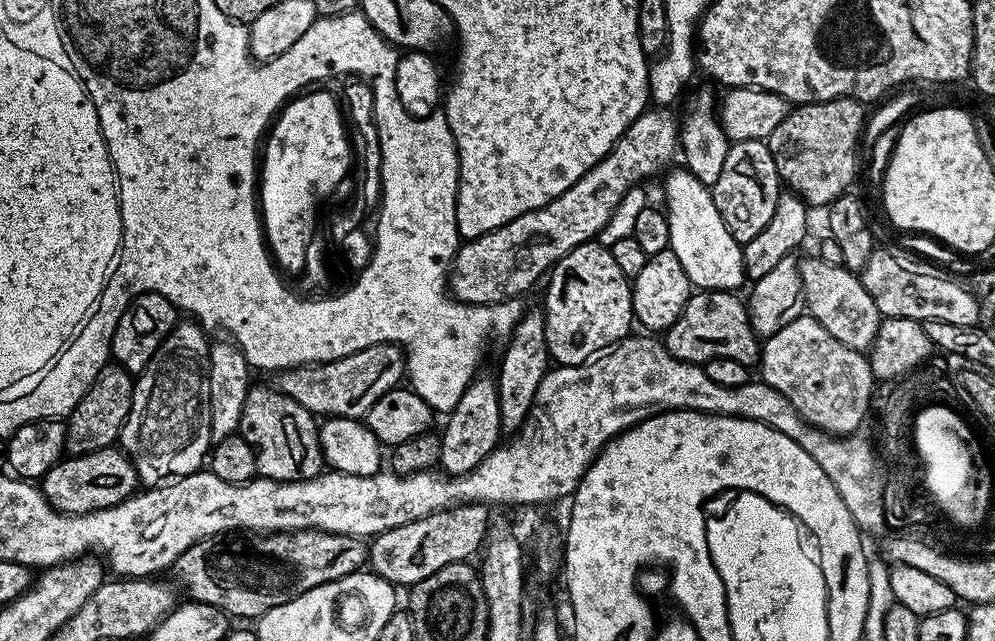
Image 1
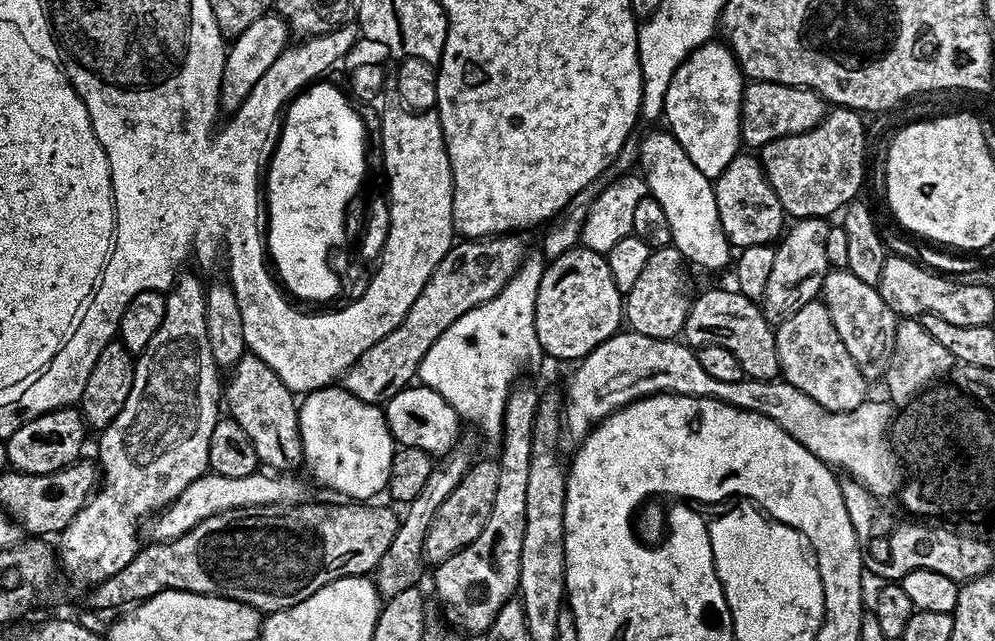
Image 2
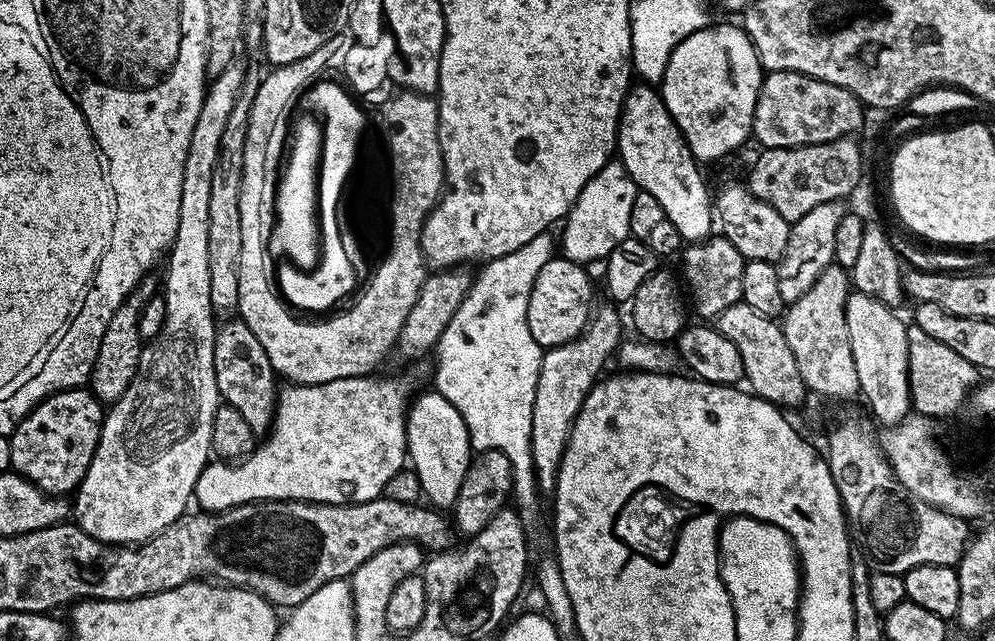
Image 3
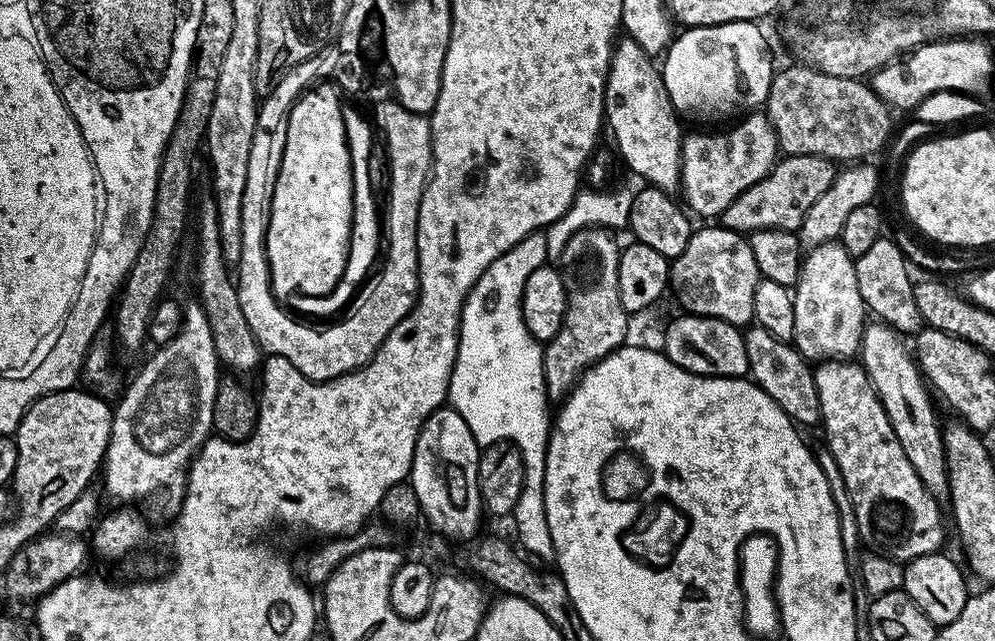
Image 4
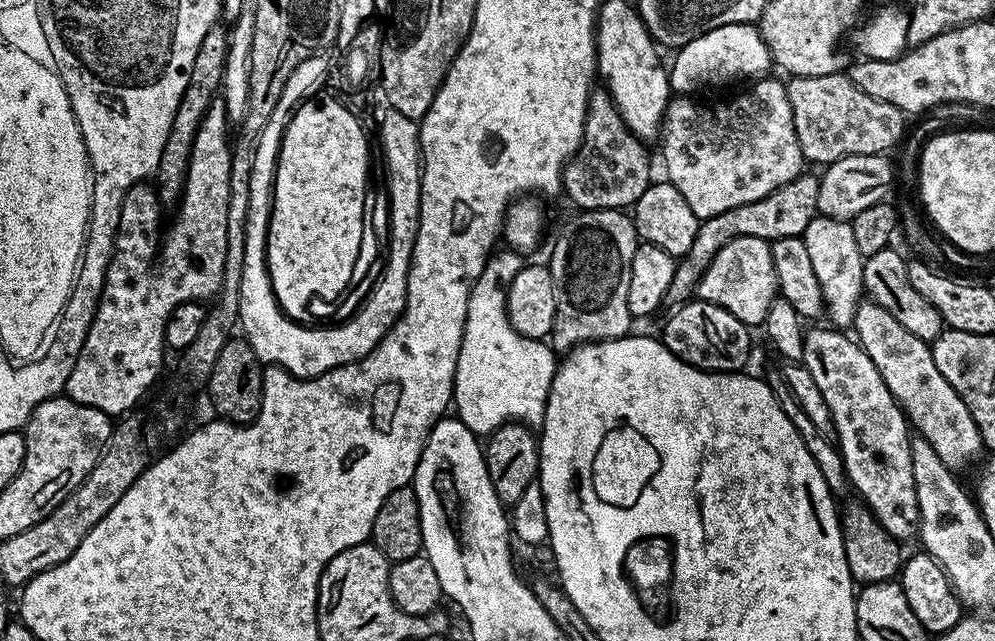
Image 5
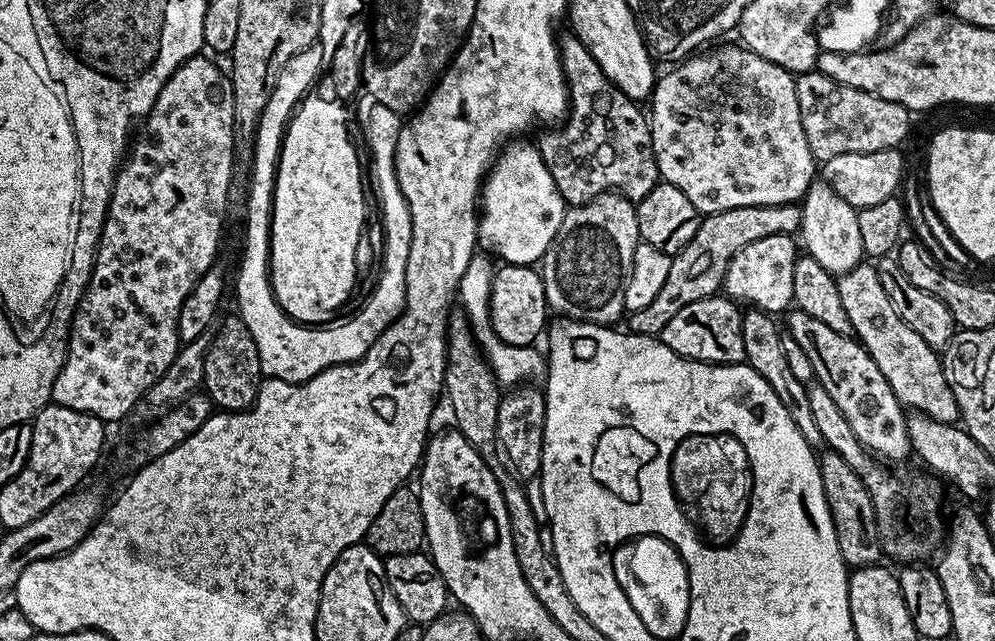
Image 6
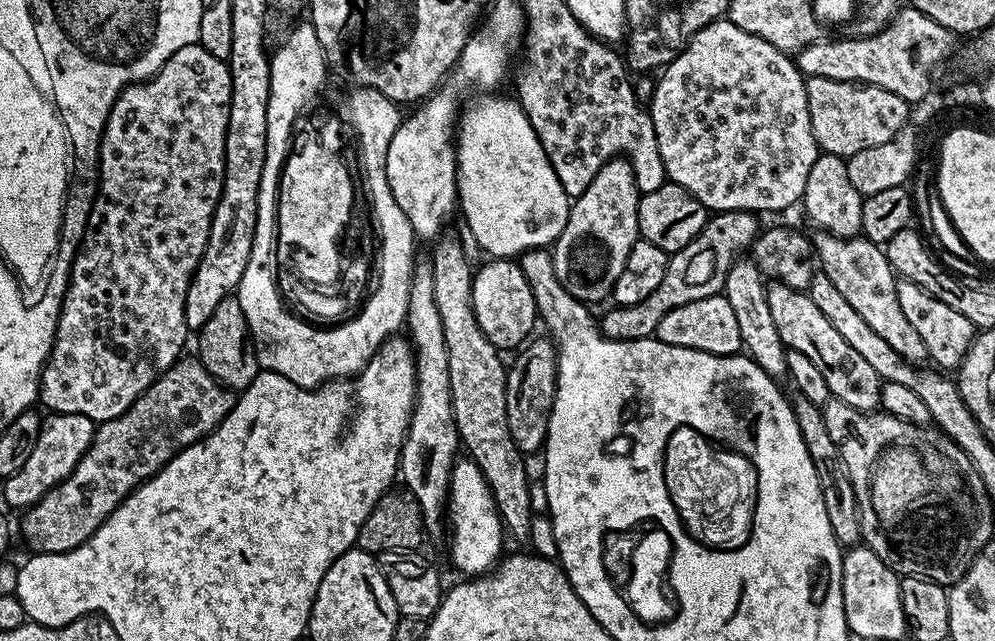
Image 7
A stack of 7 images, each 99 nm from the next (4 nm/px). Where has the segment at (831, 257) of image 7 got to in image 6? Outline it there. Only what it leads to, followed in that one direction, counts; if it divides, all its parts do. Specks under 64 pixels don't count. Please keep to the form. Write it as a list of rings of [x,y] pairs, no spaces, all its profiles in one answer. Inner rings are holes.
[[[861,262],[854,270],[843,273],[837,279],[836,289],[842,302],[842,310],[846,310],[846,314],[850,318],[850,326],[855,339],[864,345],[870,358],[878,366],[878,370],[882,370],[886,382],[890,382],[890,390],[894,390],[901,405],[913,413],[929,416],[942,424],[956,424],[960,420],[958,402],[954,402],[954,394],[946,382],[944,365],[937,349],[926,346],[926,342],[922,342],[922,338],[918,338],[918,334],[914,334],[914,330],[910,330],[910,326],[906,326],[906,322],[902,322],[902,318],[894,310],[890,298],[886,298],[886,290],[882,290],[882,282],[878,282],[875,267],[871,263]]]

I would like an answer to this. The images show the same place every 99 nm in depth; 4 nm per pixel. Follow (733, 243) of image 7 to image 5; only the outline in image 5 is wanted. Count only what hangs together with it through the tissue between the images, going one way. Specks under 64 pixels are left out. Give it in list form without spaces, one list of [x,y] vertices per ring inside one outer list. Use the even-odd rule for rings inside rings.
[[[802,174],[794,178],[794,182],[776,188],[758,202],[746,202],[742,206],[734,206],[722,214],[714,214],[709,220],[703,221],[694,238],[694,246],[690,246],[685,256],[679,257],[674,282],[670,282],[670,290],[666,297],[667,303],[669,305],[672,303],[672,306],[685,303],[695,293],[696,283],[702,278],[706,266],[710,266],[714,254],[734,238],[753,236],[771,242],[791,236],[803,236],[806,226],[818,214],[820,182],[815,175],[813,177],[808,175]]]

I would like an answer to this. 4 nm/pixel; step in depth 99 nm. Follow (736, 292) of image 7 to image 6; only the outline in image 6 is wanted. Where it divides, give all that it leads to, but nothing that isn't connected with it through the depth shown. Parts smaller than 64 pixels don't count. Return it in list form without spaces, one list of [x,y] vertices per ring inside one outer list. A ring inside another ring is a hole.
[[[748,310],[742,315],[742,346],[744,347],[744,359],[766,382],[770,382],[770,390],[778,394],[778,402],[786,406],[786,414],[794,418],[794,426],[806,438],[806,442],[814,450],[825,447],[822,434],[818,431],[818,426],[814,423],[814,414],[810,410],[810,398],[805,381],[794,378],[790,366],[786,362],[786,350],[782,350],[782,328],[775,324],[773,317],[767,312],[759,310]],[[752,311],[752,312],[748,312]]]

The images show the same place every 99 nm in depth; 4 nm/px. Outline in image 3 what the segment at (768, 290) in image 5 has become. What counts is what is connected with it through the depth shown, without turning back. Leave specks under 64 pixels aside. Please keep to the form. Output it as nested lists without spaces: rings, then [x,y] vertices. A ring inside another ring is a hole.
[[[716,234],[707,240],[692,242],[683,249],[684,278],[683,283],[688,283],[686,292],[692,295],[692,304],[701,321],[712,322],[730,306],[742,301],[742,274],[746,263],[742,254],[734,250],[734,246],[723,235]]]

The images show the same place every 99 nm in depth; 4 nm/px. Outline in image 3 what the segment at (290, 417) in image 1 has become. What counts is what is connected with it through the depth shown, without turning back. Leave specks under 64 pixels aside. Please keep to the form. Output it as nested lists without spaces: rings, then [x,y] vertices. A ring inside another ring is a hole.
[[[228,318],[217,327],[216,363],[221,401],[234,406],[234,410],[238,410],[242,418],[246,418],[250,430],[258,434],[267,433],[276,415],[278,373],[272,369],[270,358],[266,358],[262,342],[254,338],[254,330],[250,330],[250,326],[246,326],[244,320]]]

